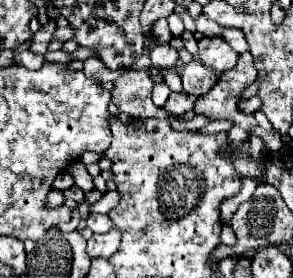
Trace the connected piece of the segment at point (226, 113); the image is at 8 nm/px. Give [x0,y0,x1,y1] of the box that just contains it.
[193,52,257,128]

